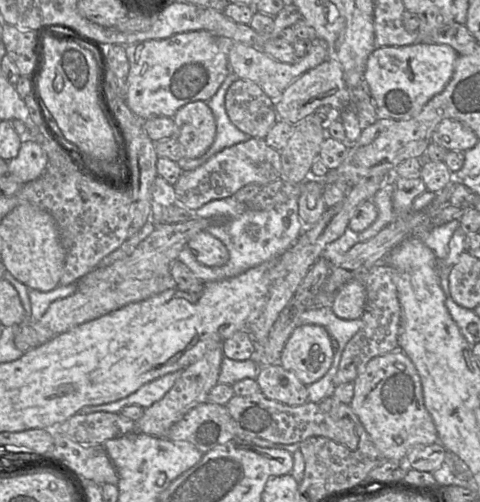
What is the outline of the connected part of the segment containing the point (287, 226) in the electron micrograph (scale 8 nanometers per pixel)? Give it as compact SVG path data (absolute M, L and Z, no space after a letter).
M229 197L213 200L195 211L195 216L206 219L225 217L227 221L213 224L207 232L221 241L229 252L228 262L220 267L207 267L196 261L189 248L184 247L177 260L191 270L202 282L220 281L242 274L250 268L278 258L296 242L305 229L298 215L298 199L292 198L270 210L256 211L248 209L241 203Z

